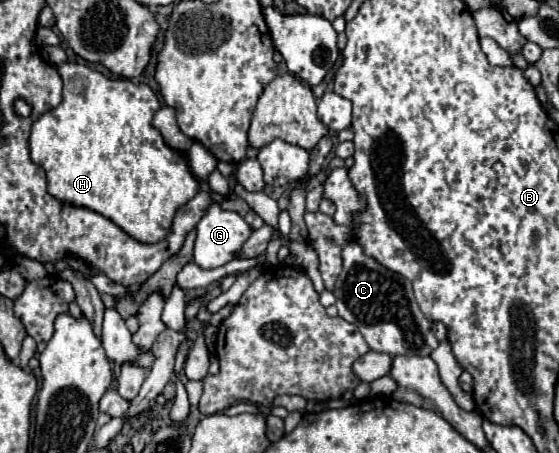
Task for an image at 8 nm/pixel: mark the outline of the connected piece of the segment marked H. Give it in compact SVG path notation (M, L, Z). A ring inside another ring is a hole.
M65 62L57 68L59 76L63 78L63 100L57 108L41 114L31 130L33 130L33 136L29 136L29 150L31 150L31 160L35 164L39 164L45 174L47 174L47 192L57 198L59 202L63 204L69 204L69 206L81 206L81 208L89 208L109 220L113 220L121 230L125 230L129 236L133 236L135 240L139 242L145 242L145 244L153 244L153 242L161 242L167 234L167 230L171 228L171 220L173 220L173 214L177 212L179 206L183 206L185 202L189 202L197 192L199 192L199 180L189 172L189 166L187 166L187 154L185 152L177 152L173 148L169 148L161 136L161 132L151 124L155 112L159 110L159 100L155 96L155 92L147 86L147 84L133 84L131 80L109 80L105 78L101 72L95 72L87 66L79 66L79 64L71 64L71 62Z

